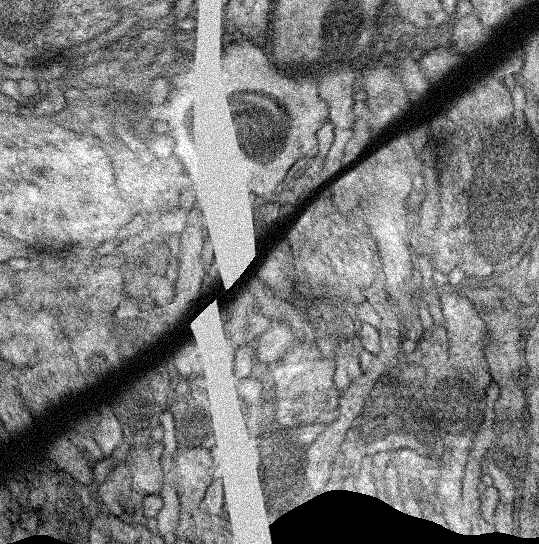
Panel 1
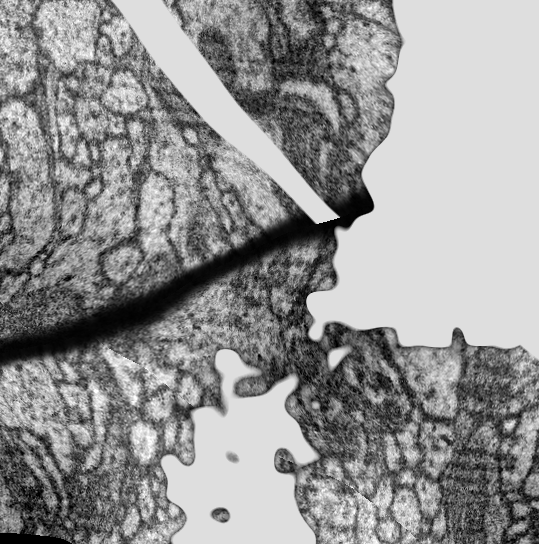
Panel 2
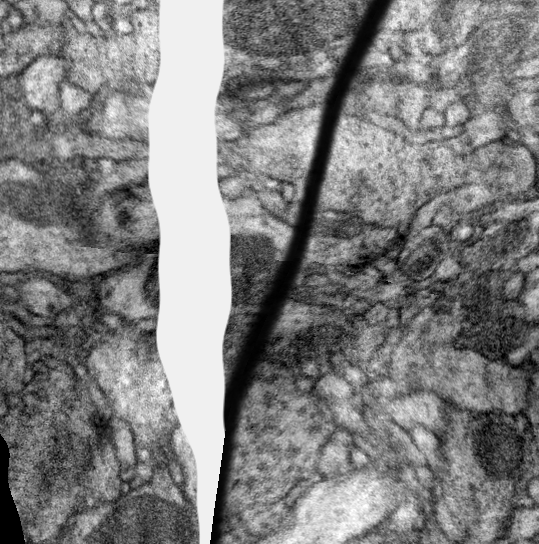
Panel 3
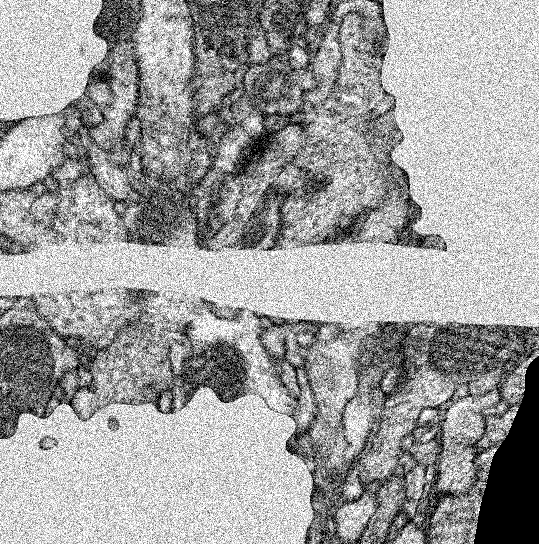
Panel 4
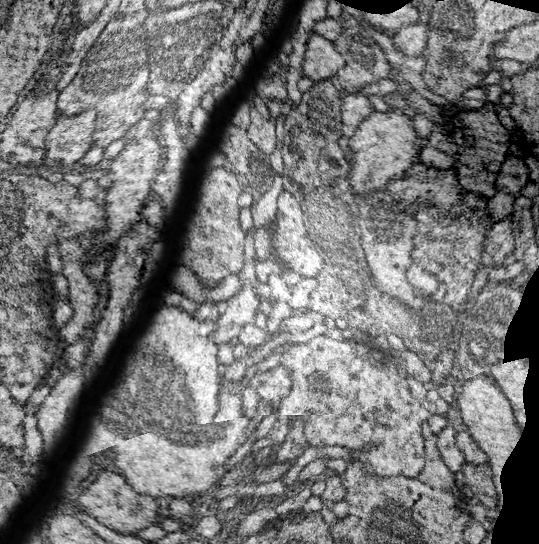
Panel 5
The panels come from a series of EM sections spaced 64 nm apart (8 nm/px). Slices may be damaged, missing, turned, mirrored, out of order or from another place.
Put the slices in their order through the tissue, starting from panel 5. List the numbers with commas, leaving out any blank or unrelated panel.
5, 1, 3, 4, 2

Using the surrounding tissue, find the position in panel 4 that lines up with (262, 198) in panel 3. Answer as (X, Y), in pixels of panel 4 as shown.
(287, 384)

